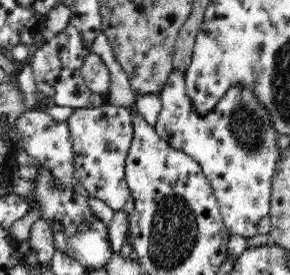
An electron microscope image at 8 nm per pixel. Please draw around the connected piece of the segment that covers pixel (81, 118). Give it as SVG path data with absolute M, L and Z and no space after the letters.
M108 102L92 108L77 108L67 123L75 152L75 174L83 192L103 200L114 212L122 211L130 198L124 180L125 160L133 134L129 109Z

